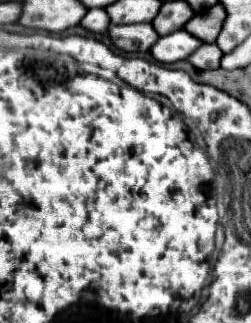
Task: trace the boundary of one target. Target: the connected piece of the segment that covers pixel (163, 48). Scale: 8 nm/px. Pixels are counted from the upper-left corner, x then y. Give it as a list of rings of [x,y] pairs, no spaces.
[[[178,30],[168,36],[160,36],[156,40],[156,44],[150,48],[150,54],[158,62],[172,64],[178,60],[186,60],[200,44],[202,42],[196,40],[194,36],[190,36],[186,30]]]

